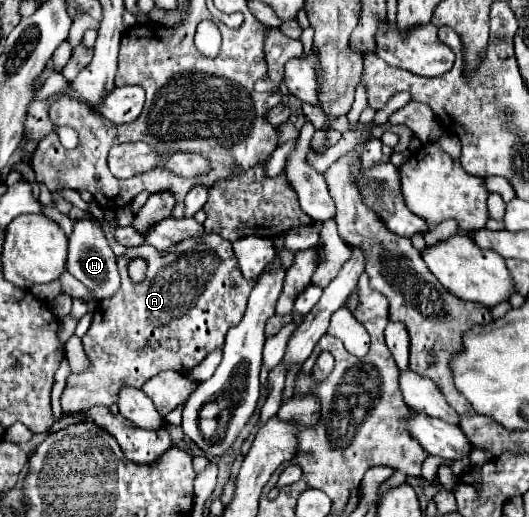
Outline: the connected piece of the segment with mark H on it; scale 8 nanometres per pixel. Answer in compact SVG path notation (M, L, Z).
M93 220L75 222L73 234L69 236L67 270L91 292L95 304L115 296L115 292L119 290L121 280L119 280L119 272L117 272L117 264L115 264L115 254L113 254L113 250L107 244L101 226L95 224Z

